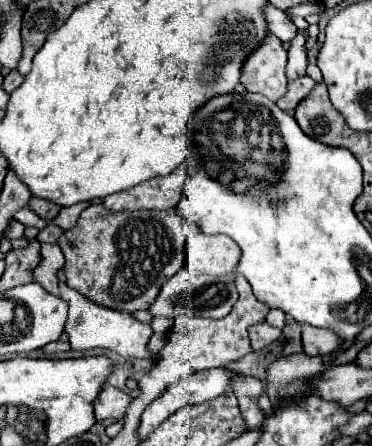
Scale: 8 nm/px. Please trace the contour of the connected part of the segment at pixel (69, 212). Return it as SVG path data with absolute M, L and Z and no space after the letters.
M75 203L75 205L71 205L71 207L63 207L63 209L59 211L59 215L55 217L53 223L55 223L57 227L61 227L63 231L67 231L67 229L75 227L79 213L81 213L83 209L87 209L87 207L89 207L89 203Z

